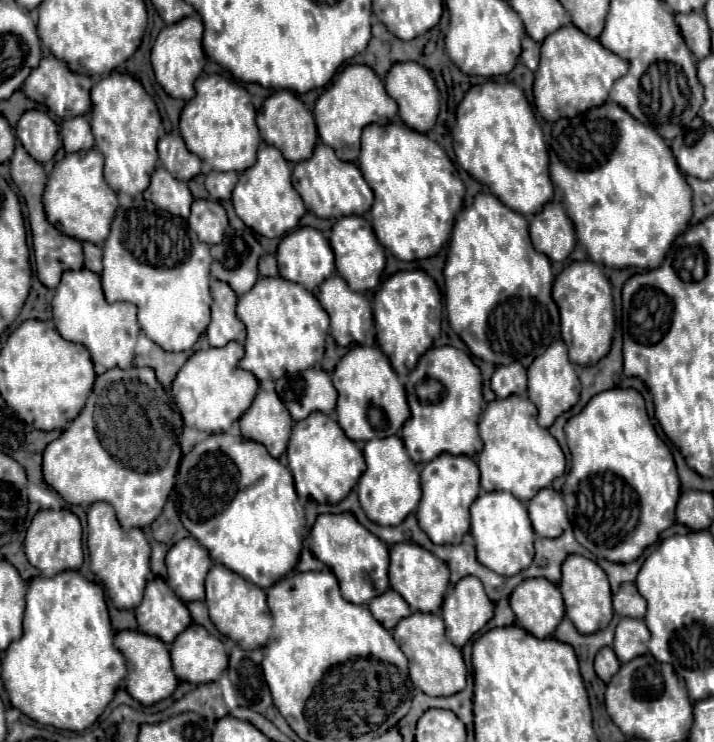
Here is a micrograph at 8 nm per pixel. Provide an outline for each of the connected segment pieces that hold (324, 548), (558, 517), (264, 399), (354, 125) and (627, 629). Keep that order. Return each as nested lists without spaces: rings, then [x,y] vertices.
[[[349,513],[341,515],[319,515],[311,529],[311,553],[321,559],[339,579],[343,599],[349,603],[369,603],[373,597],[389,589],[387,547],[371,531],[365,531],[357,519]]]
[[[551,487],[541,489],[527,503],[527,511],[531,517],[533,529],[539,537],[559,537],[565,531],[565,525],[569,527],[563,497],[559,491]]]
[[[259,391],[253,405],[239,419],[241,435],[253,439],[279,459],[285,453],[291,435],[291,415],[275,391]]]
[[[349,65],[343,69],[339,79],[317,99],[313,115],[319,139],[333,147],[341,161],[355,161],[359,157],[363,127],[369,123],[389,123],[397,115],[397,103],[385,93],[381,79],[367,65]]]
[[[623,617],[615,629],[615,641],[613,641],[617,659],[621,663],[629,663],[637,655],[645,655],[647,641],[649,641],[649,629],[645,621]]]

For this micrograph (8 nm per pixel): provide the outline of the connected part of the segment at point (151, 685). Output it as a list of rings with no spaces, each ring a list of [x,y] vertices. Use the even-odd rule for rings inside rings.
[[[119,631],[115,635],[115,647],[127,659],[129,673],[125,677],[125,689],[133,699],[137,699],[141,705],[153,705],[157,701],[171,697],[179,681],[173,675],[173,667],[169,663],[169,649],[161,639],[139,633],[139,631]]]

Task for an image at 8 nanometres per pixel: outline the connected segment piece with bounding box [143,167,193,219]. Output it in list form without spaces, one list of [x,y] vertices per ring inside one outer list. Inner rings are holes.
[[[157,167],[149,189],[143,193],[147,201],[151,201],[155,207],[165,209],[173,215],[181,215],[183,219],[189,217],[193,195],[185,181],[175,179],[165,167]]]

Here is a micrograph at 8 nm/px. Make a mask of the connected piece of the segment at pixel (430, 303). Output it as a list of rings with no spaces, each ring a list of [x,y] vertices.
[[[399,271],[381,285],[373,305],[375,327],[379,333],[377,341],[381,351],[395,365],[393,369],[399,377],[407,377],[415,369],[417,359],[440,336],[443,309],[441,293],[425,271]]]

